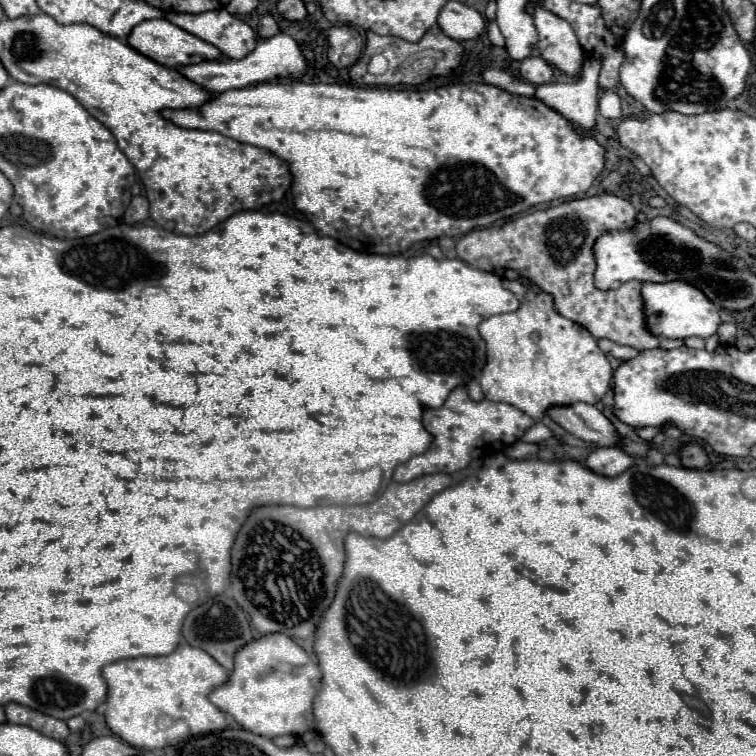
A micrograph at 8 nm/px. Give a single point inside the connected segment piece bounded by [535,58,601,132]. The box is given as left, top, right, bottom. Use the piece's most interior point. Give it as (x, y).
(576, 101)

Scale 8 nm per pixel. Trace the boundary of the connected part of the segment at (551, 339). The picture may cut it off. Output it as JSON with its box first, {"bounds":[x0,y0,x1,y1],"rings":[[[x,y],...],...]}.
{"bounds":[479,284,613,420],"rings":[[[533,284],[515,312],[497,314],[483,320],[479,324],[479,334],[487,344],[487,364],[483,366],[479,380],[485,398],[511,404],[535,420],[543,418],[545,410],[555,404],[573,404],[573,402],[597,404],[611,384],[611,372],[613,372],[611,364],[603,354],[603,350],[599,348],[597,340],[591,336],[591,332],[579,326],[577,322],[563,318],[555,310],[553,296],[539,290]]]}

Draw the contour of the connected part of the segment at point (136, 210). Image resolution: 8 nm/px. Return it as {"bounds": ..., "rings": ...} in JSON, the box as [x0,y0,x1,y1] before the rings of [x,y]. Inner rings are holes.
{"bounds":[123,196,149,224],"rings":[[[135,196],[123,216],[125,224],[135,224],[135,222],[141,222],[149,216],[149,202],[145,196]]]}

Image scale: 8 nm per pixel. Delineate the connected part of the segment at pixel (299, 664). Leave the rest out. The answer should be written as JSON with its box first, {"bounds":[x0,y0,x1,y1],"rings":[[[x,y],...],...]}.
{"bounds":[207,632,321,738],"rings":[[[281,632],[263,634],[261,638],[251,640],[251,644],[245,644],[243,648],[239,648],[239,652],[235,652],[233,662],[235,662],[235,666],[233,666],[229,680],[225,684],[221,684],[219,688],[213,688],[207,698],[221,712],[231,714],[241,728],[255,732],[259,736],[275,738],[281,734],[301,736],[315,726],[311,706],[313,706],[313,698],[321,686],[321,672],[319,672],[319,666],[315,664],[315,660],[295,640],[291,640],[289,636],[283,636]]]}

